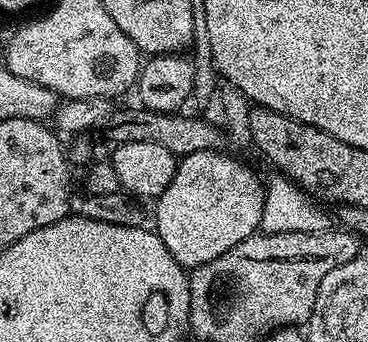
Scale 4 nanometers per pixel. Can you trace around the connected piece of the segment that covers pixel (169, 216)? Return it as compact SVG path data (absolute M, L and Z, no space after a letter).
M219 150L183 156L170 185L155 200L156 236L185 269L195 269L214 261L214 257L222 257L222 253L260 231L265 184L250 168L224 154Z

